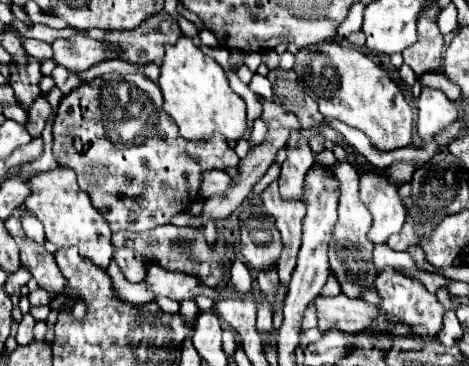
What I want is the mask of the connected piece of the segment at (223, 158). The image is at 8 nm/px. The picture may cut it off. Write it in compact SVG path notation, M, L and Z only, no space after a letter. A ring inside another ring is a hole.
M97 78L95 82L83 84L83 86L79 86L79 88L75 88L73 92L69 92L67 96L63 96L61 102L59 102L55 120L53 120L53 156L55 156L55 160L57 160L59 166L67 166L67 168L75 170L75 174L77 174L77 178L79 178L79 186L81 186L81 190L87 190L91 202L95 202L95 204L149 204L149 206L151 206L149 218L151 218L151 214L157 214L157 218L151 218L151 222L157 220L157 222L153 222L153 224L163 224L163 222L165 222L165 214L167 214L167 222L171 222L171 216L175 218L177 214L185 212L185 208L191 206L191 204L199 198L201 176L203 176L205 170L211 170L211 168L225 170L227 166L237 166L237 164L239 164L239 156L233 152L233 148L227 146L227 142L221 142L219 138L213 138L213 140L207 142L207 144L203 144L203 142L201 142L201 144L199 144L199 142L187 142L187 140L179 138L179 130L175 130L175 124L151 124L151 126L153 126L153 132L147 130L143 136L135 136L133 140L119 140L119 142L115 142L115 136L111 136L111 130L109 130L109 128L111 128L113 122L117 124L117 120L109 120L109 118L107 118L109 112L105 112L105 108L103 108L103 114L101 114L101 104L99 104L99 90L105 86L105 82L103 82L103 78ZM157 204L163 204L163 208L167 206L167 212L161 212L161 216L159 216L159 212L153 210L153 208L157 208Z

